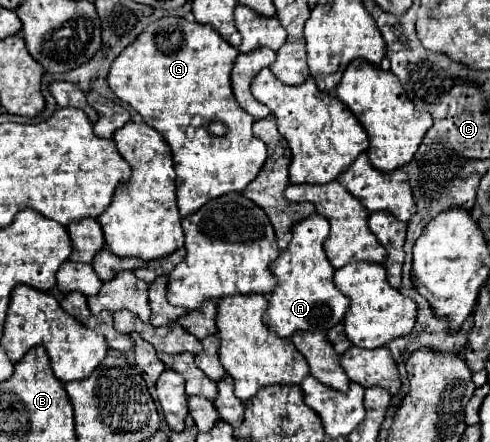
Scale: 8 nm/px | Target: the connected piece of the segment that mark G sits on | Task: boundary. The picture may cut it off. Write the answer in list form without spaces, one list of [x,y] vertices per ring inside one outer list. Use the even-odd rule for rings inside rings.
[[[163,17],[151,23],[119,57],[111,63],[109,85],[111,91],[125,103],[129,103],[147,125],[159,131],[171,147],[173,163],[177,171],[177,203],[179,213],[191,215],[207,201],[225,193],[243,191],[261,171],[267,149],[261,139],[251,131],[253,117],[245,113],[233,97],[229,73],[239,51],[231,47],[211,25],[191,23],[181,17]],[[193,117],[201,117],[201,125],[191,125]]]

